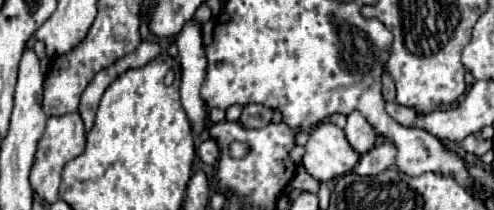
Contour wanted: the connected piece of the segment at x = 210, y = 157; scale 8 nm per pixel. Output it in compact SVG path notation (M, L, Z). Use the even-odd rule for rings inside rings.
M205 139L205 141L199 145L197 155L199 155L199 159L201 159L203 163L213 165L213 163L219 159L219 145L217 145L217 141L215 141L215 139Z

